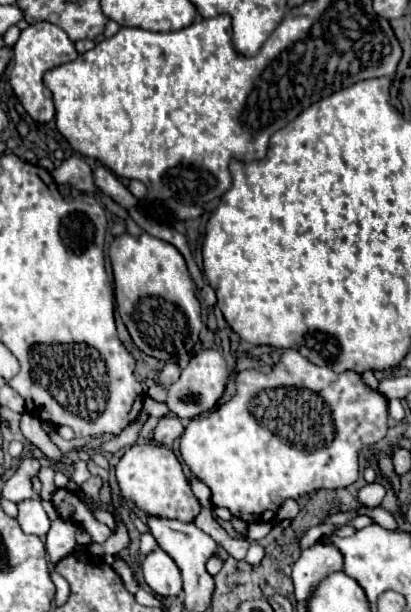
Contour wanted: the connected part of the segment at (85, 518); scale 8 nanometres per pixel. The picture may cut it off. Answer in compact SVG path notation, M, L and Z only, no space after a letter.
M60 488L60 490L56 490L54 496L52 496L52 504L56 504L56 510L58 510L60 518L70 520L70 522L74 522L76 526L80 526L82 530L86 530L86 532L90 534L90 542L102 544L102 542L106 542L108 536L112 534L106 524L98 522L98 520L92 516L90 508L84 504L82 498L78 498L76 492L70 492L70 490L66 490L66 488Z

